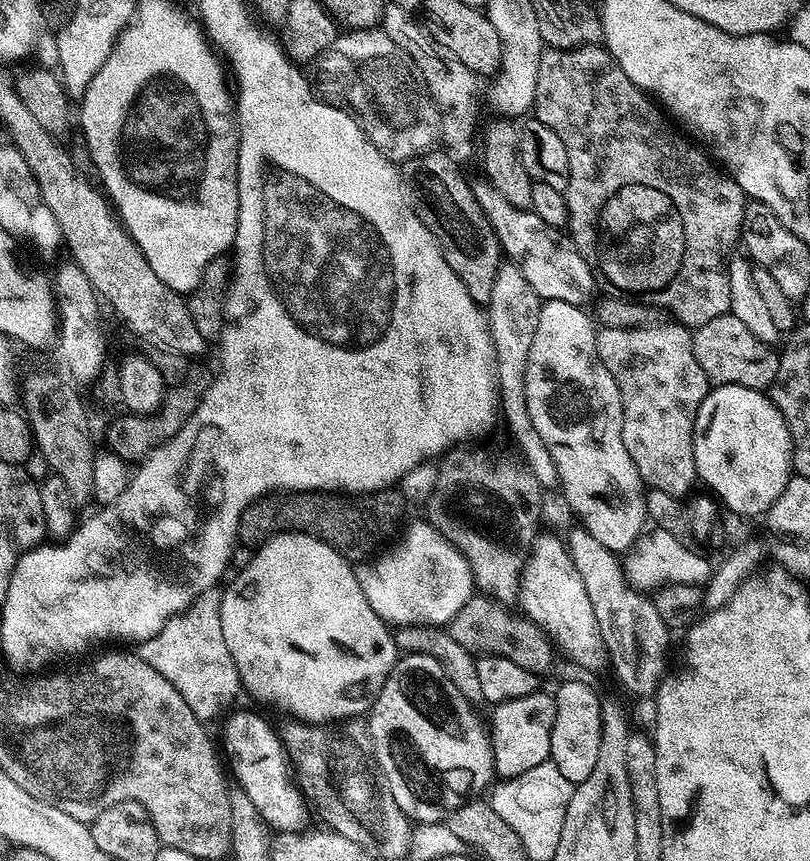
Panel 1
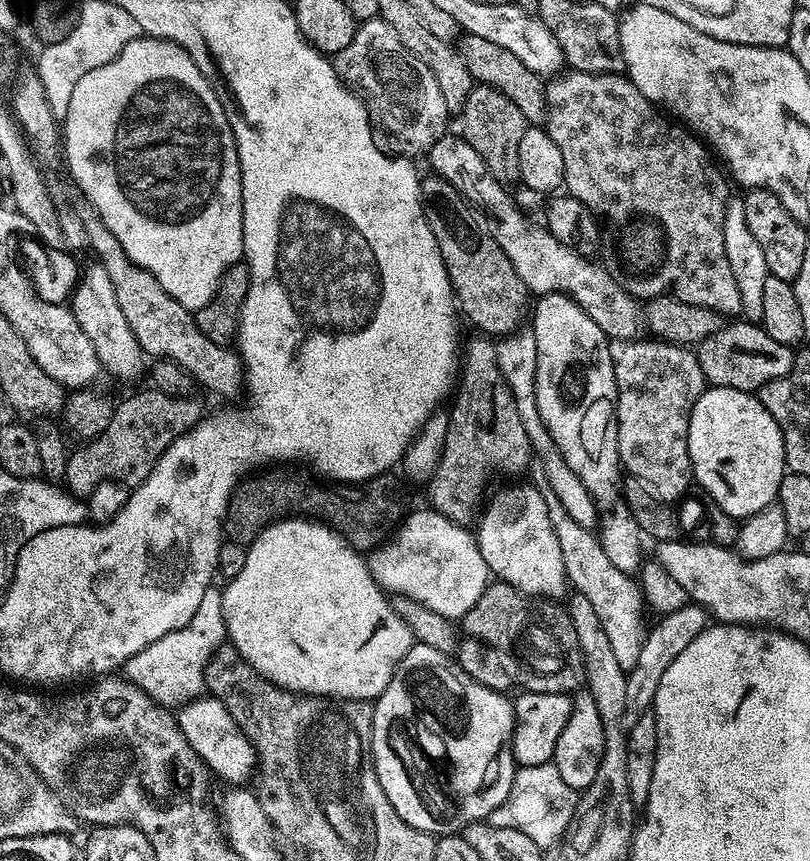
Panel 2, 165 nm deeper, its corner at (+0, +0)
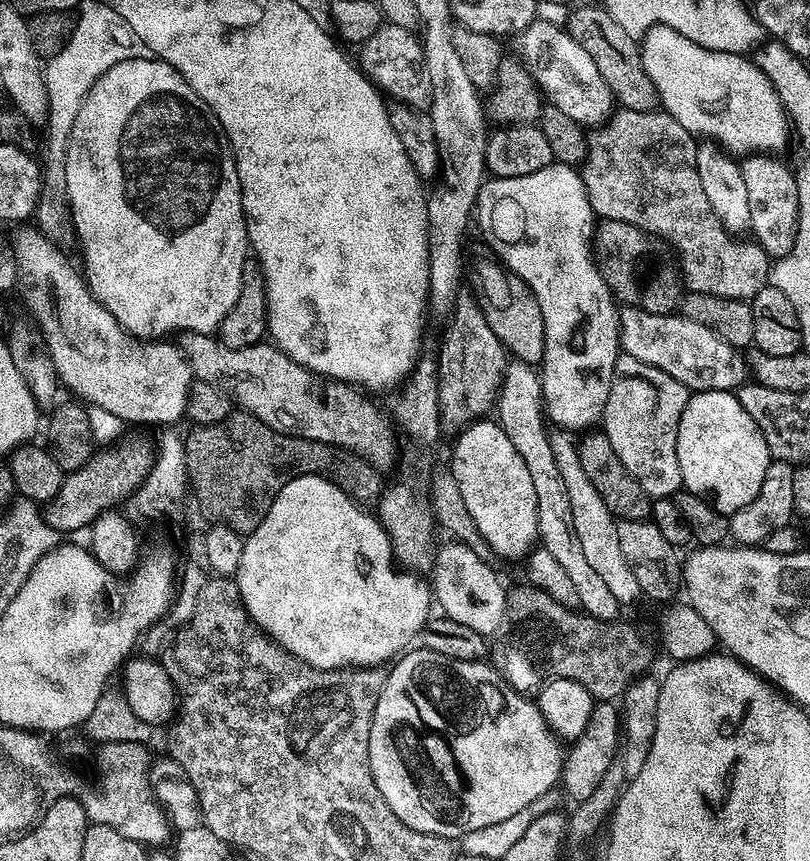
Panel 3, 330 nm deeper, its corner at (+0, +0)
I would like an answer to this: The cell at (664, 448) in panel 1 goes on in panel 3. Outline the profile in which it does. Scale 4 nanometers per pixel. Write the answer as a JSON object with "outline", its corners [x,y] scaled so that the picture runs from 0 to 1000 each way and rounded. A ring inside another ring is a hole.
{"outline":[[[772,411],[762,412],[743,501],[753,509],[758,527],[768,532],[768,541],[801,578],[830,578],[841,570],[844,556],[842,541],[837,541],[837,490],[851,459],[851,451],[842,448],[837,439],[827,439],[822,430]]]}

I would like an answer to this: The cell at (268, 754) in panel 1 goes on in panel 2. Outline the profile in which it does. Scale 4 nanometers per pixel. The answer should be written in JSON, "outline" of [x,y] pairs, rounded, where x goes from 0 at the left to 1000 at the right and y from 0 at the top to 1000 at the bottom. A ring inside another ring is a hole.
{"outline":[[[248,806],[241,813],[221,819],[215,835],[230,862],[235,862],[235,866],[244,875],[263,902],[273,901],[274,905],[281,906],[277,908],[283,912],[296,913],[305,907],[301,906],[305,901],[307,905],[312,900],[316,873],[301,850],[289,839],[286,830],[277,822],[277,816],[265,808]]]}

